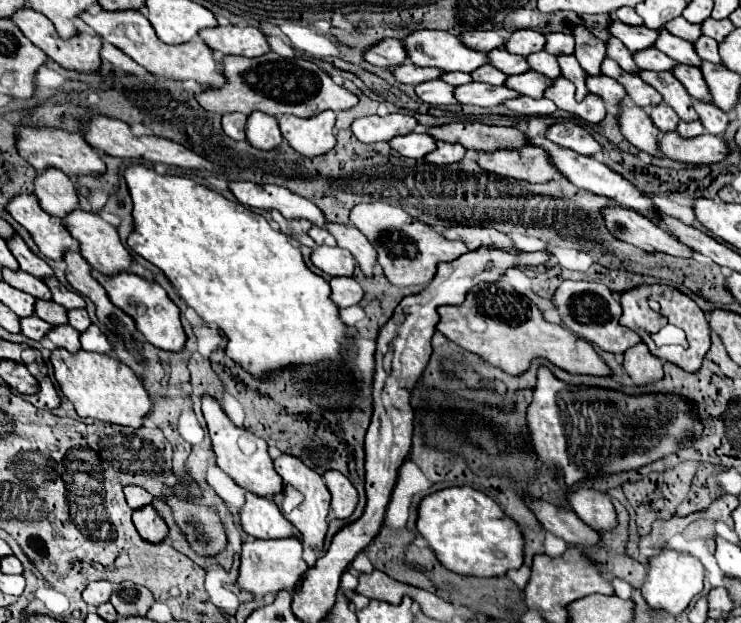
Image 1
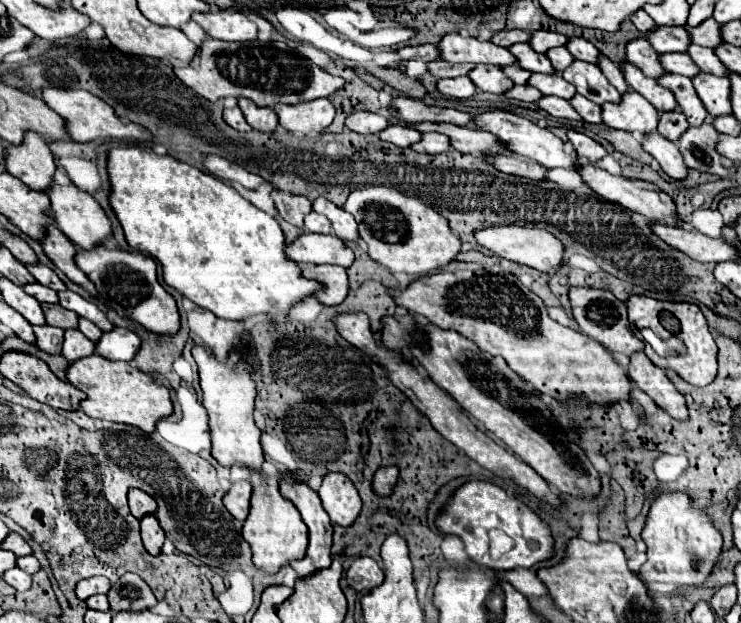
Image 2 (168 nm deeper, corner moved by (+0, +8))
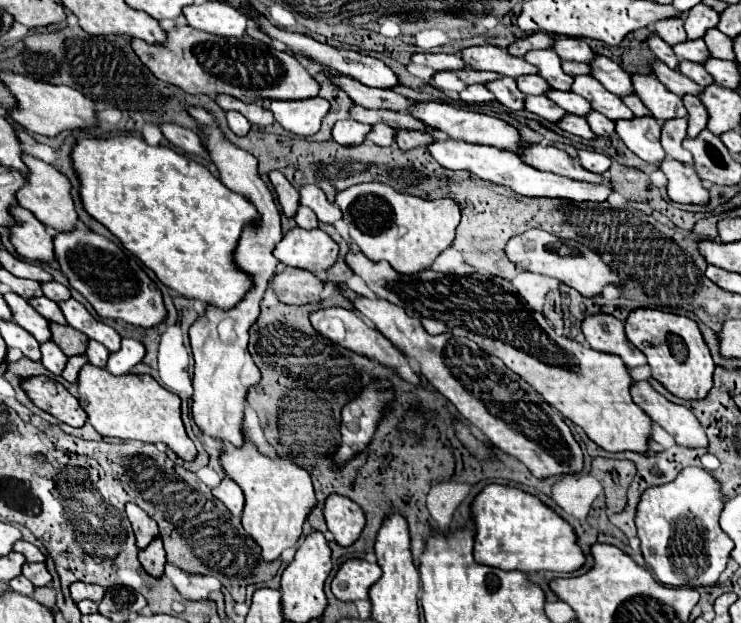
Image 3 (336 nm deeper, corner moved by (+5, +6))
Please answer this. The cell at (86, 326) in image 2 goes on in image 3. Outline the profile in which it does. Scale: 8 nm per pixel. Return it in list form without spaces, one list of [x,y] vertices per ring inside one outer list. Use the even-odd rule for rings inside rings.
[[[90,340],[86,356],[88,356],[88,362],[90,362],[90,364],[100,366],[100,368],[106,368],[106,362],[108,362],[110,352],[106,352],[106,348],[102,348],[102,344],[98,344],[98,342]]]

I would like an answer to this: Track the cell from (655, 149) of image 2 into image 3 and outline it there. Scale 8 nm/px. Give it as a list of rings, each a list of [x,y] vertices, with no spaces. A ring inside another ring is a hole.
[[[664,160],[660,164],[660,170],[668,178],[668,196],[674,202],[680,204],[708,204],[710,202],[710,192],[702,186],[700,176],[692,166],[678,164],[676,160]]]

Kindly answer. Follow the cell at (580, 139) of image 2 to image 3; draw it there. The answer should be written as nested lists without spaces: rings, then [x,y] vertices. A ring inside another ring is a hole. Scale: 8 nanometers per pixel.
[[[578,150],[578,158],[580,158],[580,164],[582,164],[586,170],[596,172],[596,174],[604,174],[604,172],[610,168],[610,158],[604,156],[604,154],[598,154],[598,152]]]

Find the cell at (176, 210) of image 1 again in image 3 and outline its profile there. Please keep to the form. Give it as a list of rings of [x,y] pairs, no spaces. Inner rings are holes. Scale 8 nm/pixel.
[[[112,136],[106,140],[78,138],[70,152],[70,160],[80,180],[84,210],[104,224],[128,252],[140,258],[164,286],[186,298],[218,304],[220,308],[232,308],[250,290],[250,276],[234,266],[232,252],[244,224],[256,220],[256,206],[246,196],[226,188],[196,158],[178,154],[166,146],[150,146],[140,136]]]

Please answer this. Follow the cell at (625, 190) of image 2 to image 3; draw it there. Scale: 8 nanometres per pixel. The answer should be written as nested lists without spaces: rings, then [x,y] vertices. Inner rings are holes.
[[[526,144],[522,152],[518,152],[524,164],[530,164],[536,170],[560,174],[574,180],[584,180],[592,184],[602,184],[602,176],[594,176],[594,172],[588,172],[580,166],[576,158],[570,158],[566,152],[554,148],[554,146],[540,146],[540,144]]]

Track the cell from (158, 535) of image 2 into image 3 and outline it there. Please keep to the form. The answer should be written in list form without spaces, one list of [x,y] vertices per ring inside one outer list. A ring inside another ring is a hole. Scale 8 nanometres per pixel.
[[[154,540],[154,544],[150,544],[150,548],[146,548],[146,552],[138,554],[144,570],[154,576],[160,578],[164,574],[164,566],[166,566],[166,558],[164,558],[164,548],[160,540]]]

